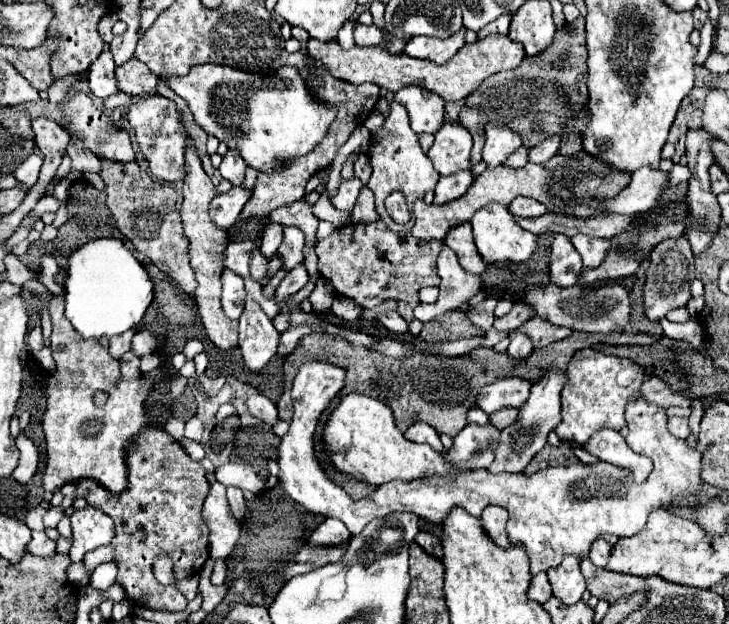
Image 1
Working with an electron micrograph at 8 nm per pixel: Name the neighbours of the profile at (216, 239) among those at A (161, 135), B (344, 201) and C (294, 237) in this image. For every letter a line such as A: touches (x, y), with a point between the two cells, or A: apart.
A: touches (184, 159)
B: apart
C: apart

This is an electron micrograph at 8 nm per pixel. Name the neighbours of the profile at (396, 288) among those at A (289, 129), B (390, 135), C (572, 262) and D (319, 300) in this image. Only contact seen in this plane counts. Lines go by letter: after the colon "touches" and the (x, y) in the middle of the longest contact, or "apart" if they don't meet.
A: apart
B: touches (390, 227)
C: apart
D: touches (330, 283)

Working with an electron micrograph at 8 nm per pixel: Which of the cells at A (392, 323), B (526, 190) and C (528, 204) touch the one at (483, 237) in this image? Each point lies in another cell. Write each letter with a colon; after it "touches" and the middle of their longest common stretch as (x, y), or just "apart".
A: apart
B: touches (486, 205)
C: touches (510, 211)

